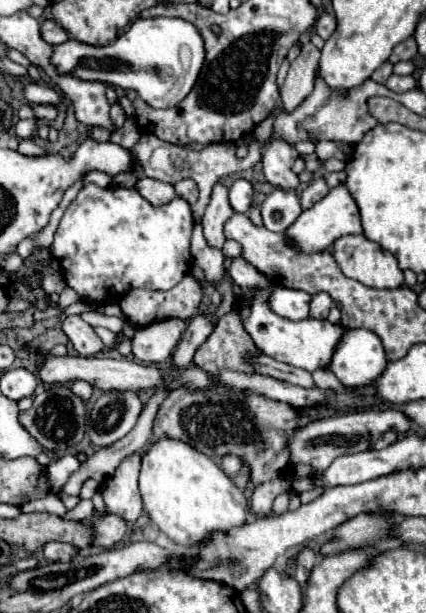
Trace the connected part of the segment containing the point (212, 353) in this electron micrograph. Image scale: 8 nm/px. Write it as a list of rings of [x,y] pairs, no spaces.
[[[229,311],[217,321],[217,327],[197,349],[193,361],[195,365],[203,365],[209,373],[215,373],[215,369],[247,369],[247,373],[253,373],[251,365],[243,361],[247,349],[255,349],[255,343],[247,337],[241,317]]]

